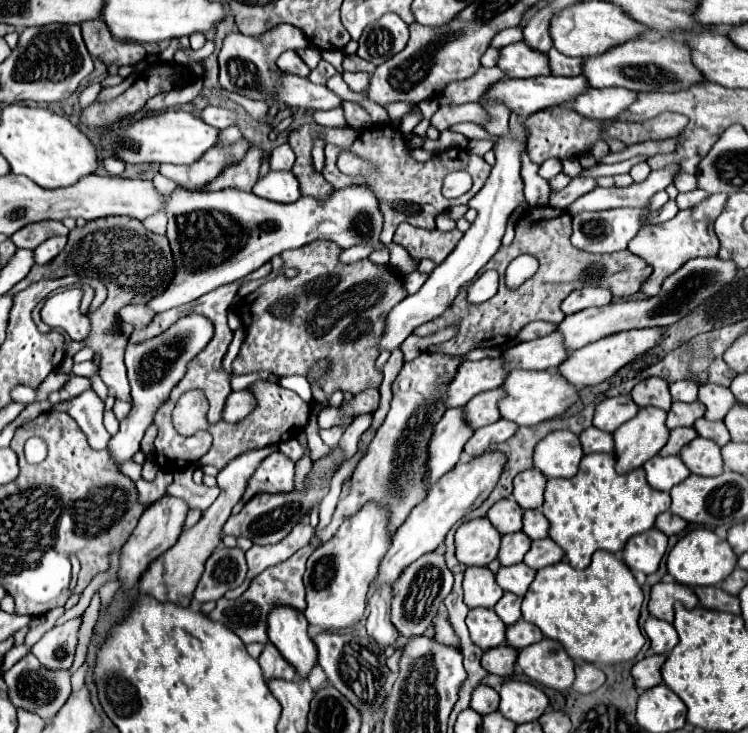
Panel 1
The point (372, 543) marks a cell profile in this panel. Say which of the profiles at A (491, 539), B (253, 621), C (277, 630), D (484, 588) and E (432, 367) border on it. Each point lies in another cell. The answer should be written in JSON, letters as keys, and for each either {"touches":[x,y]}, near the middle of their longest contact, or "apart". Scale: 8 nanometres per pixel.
{"A":"apart","B":{"touches":[302,579]},"C":{"touches":[306,619]},"D":"apart","E":{"touches":[358,510]}}

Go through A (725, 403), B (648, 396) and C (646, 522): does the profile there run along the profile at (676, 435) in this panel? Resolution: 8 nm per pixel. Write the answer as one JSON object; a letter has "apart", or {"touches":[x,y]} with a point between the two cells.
{"A":"apart","B":"apart","C":"apart"}

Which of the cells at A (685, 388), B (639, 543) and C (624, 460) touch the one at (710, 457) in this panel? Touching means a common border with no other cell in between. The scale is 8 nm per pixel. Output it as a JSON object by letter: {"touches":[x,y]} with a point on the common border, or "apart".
{"A":"apart","B":"apart","C":"apart"}

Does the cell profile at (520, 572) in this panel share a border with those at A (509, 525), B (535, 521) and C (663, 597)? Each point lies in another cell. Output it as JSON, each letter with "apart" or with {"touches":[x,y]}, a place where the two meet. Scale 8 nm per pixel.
{"A":"apart","B":"apart","C":"apart"}

